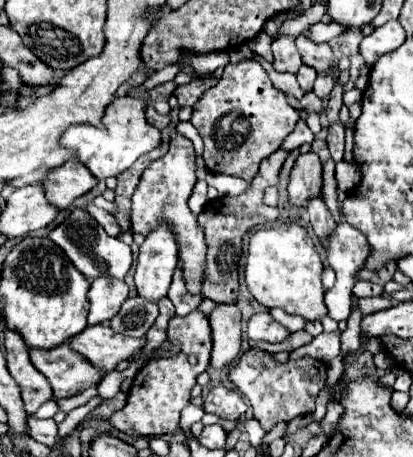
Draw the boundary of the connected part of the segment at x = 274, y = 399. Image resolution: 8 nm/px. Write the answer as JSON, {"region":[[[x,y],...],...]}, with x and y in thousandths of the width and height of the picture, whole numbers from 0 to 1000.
{"region":[[[608,761],[579,783],[554,827],[603,871],[617,915],[627,919],[632,937],[651,945],[666,928],[700,923],[700,915],[714,915],[714,906],[763,902],[768,862],[792,836],[792,801],[787,792],[772,792],[748,779],[734,779],[719,792],[676,796],[656,788],[651,775],[642,775],[637,766]]]}

